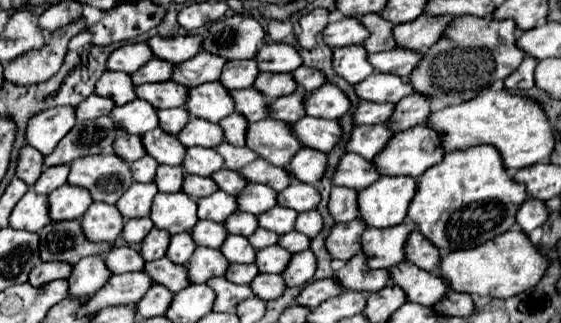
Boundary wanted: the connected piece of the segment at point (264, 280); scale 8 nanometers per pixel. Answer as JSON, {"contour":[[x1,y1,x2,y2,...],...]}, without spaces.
{"contour":[[257,274,257,278,253,278,249,288,261,300,275,300,283,294,285,282,281,274]]}

